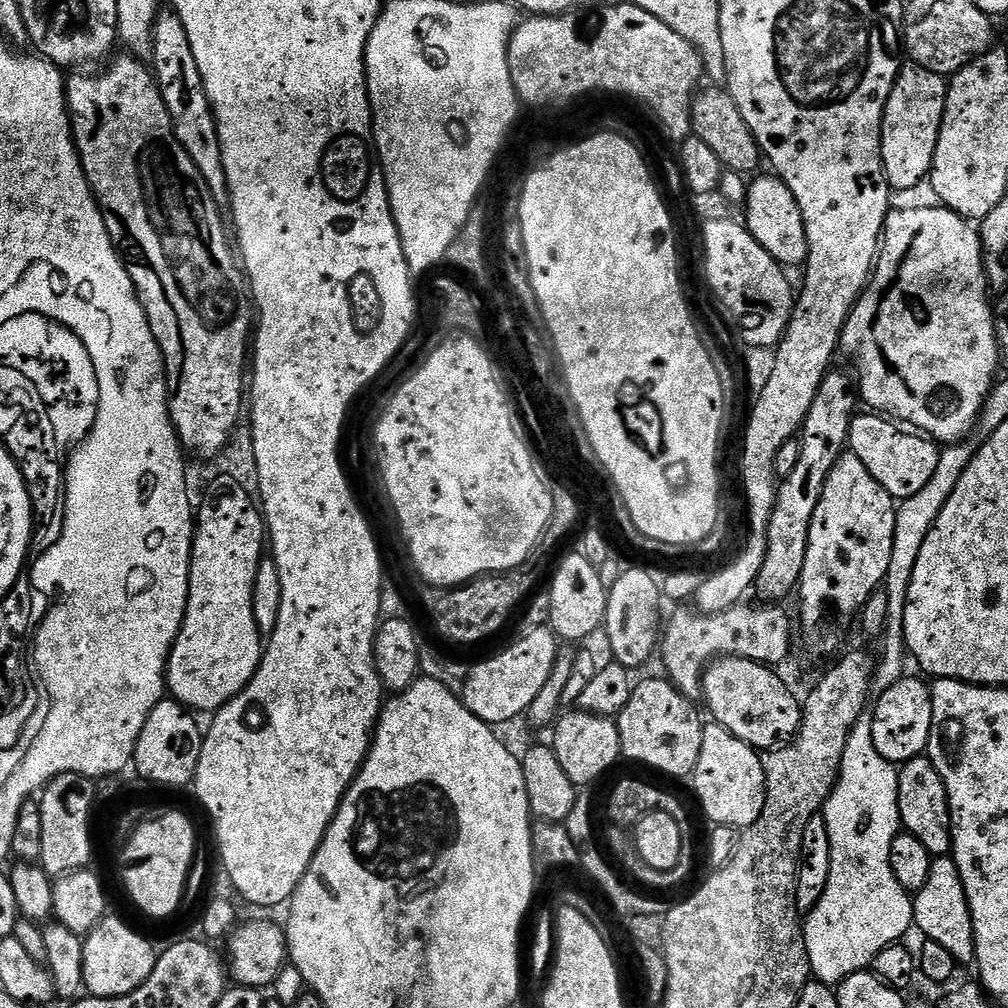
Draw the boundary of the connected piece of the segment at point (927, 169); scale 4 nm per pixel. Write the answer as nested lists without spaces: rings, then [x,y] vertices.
[[[917,66],[901,67],[894,90],[890,90],[890,98],[886,102],[880,131],[884,177],[888,179],[889,189],[908,192],[929,179],[947,96],[945,77]]]

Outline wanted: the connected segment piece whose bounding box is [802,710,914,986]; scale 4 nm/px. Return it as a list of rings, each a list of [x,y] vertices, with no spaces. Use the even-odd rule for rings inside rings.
[[[865,710],[858,722],[854,722],[850,738],[846,738],[840,775],[836,777],[836,786],[822,809],[826,830],[830,830],[830,882],[826,882],[826,890],[822,890],[818,906],[807,913],[802,924],[812,976],[821,984],[839,986],[855,972],[871,969],[878,953],[886,950],[886,946],[903,941],[908,927],[913,927],[913,897],[898,886],[898,878],[894,878],[894,870],[890,870],[890,846],[902,828],[898,806],[899,777],[897,765],[878,754],[878,746],[874,746],[872,713]]]

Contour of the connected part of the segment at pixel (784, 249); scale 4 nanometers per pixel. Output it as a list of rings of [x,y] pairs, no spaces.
[[[775,174],[757,175],[748,185],[748,197],[742,209],[743,223],[749,234],[757,240],[785,269],[799,269],[808,261],[808,243],[806,242],[806,226],[802,218],[802,210],[790,194],[790,186]]]

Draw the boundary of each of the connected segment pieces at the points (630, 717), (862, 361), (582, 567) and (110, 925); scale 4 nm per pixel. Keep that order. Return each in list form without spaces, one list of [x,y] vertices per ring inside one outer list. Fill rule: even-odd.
[[[667,678],[644,680],[635,685],[630,702],[615,717],[620,735],[620,751],[623,759],[657,768],[668,776],[691,777],[696,771],[698,754],[702,750],[702,734],[705,721],[693,701],[683,696]]]
[[[943,206],[936,208],[900,208],[889,211],[884,220],[884,235],[880,241],[880,251],[876,258],[876,267],[864,288],[864,293],[853,306],[844,330],[840,333],[840,348],[856,363],[855,383],[858,385],[858,396],[861,401],[869,404],[871,411],[883,414],[896,422],[903,422],[931,439],[947,446],[963,440],[971,432],[980,416],[986,398],[992,393],[993,384],[997,383],[996,371],[1002,368],[1000,363],[1000,344],[996,341],[996,322],[994,319],[994,304],[990,297],[988,280],[984,277],[984,251],[980,245],[980,233],[969,221],[951,212]]]
[[[583,554],[568,556],[552,576],[552,593],[548,596],[550,627],[564,642],[584,640],[601,631],[607,613],[609,591],[602,586],[599,570]]]
[[[105,915],[84,936],[82,974],[89,996],[118,998],[118,994],[130,994],[130,990],[138,990],[138,986],[150,978],[156,965],[158,952],[152,949],[151,942],[142,933],[135,932],[126,921],[112,915]]]

